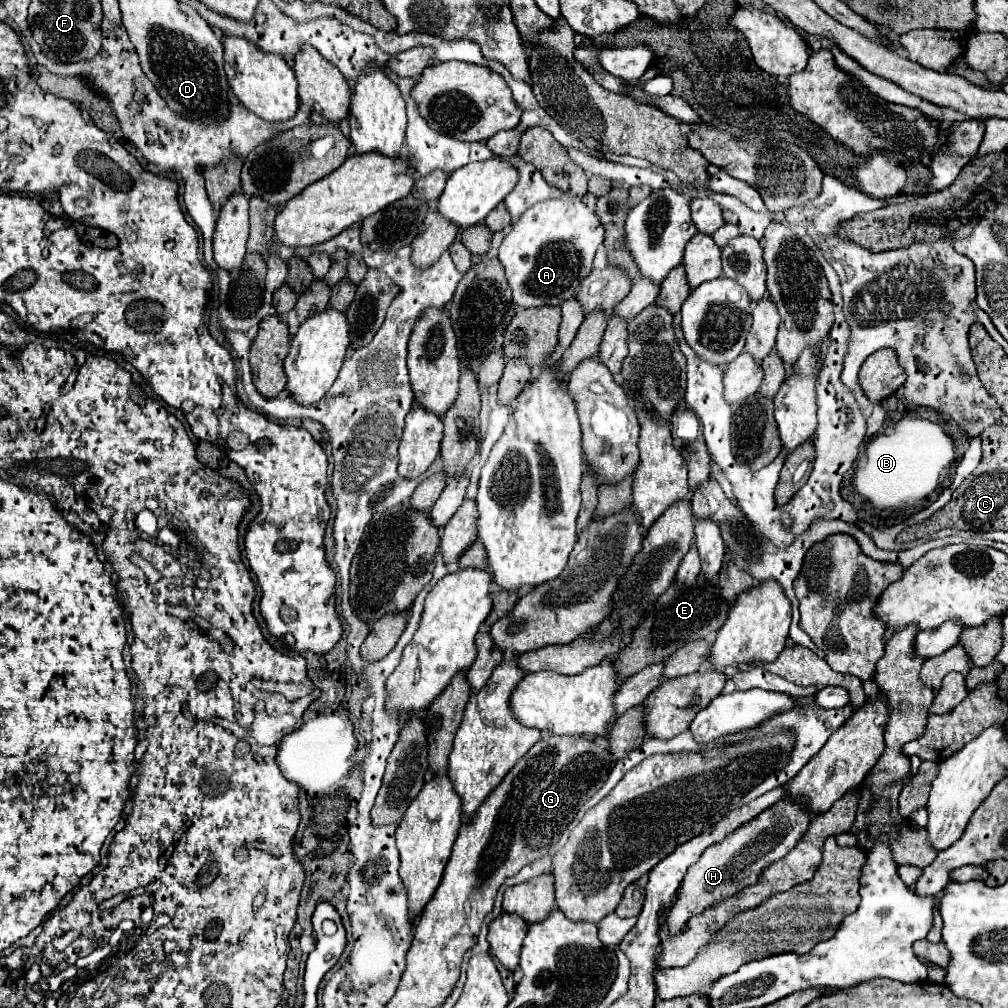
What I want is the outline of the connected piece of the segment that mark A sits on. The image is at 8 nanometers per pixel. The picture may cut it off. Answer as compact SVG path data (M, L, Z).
M582 198L544 200L526 210L502 240L498 252L512 290L512 302L518 308L538 308L560 306L574 298L580 282L592 270L592 258L602 240L600 220Z

